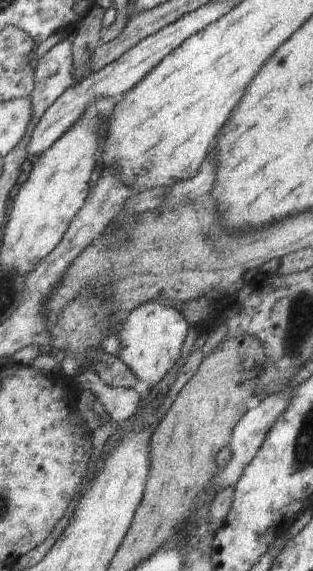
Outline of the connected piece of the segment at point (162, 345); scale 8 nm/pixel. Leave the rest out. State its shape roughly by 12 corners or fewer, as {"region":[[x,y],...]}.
{"region":[[149,302],[126,315],[119,356],[142,391],[183,357],[190,323]]}

